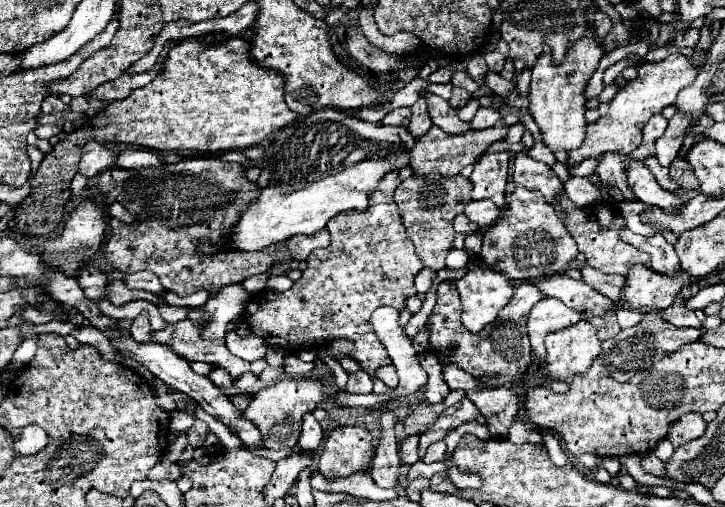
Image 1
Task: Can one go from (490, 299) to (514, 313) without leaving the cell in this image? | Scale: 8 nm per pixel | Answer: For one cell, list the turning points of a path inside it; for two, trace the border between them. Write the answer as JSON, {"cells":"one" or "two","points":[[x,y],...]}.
{"cells":"two","points":[[484,328],[491,324],[491,322],[494,322],[497,314],[505,306],[509,305],[511,298],[514,296],[514,289]]}

